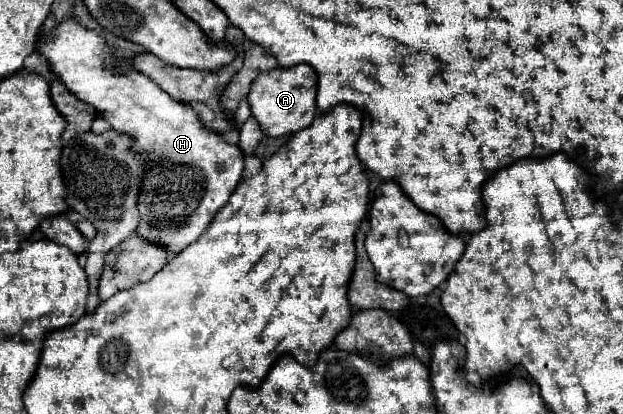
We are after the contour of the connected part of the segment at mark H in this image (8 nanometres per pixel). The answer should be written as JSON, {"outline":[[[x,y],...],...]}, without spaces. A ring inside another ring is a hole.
{"outline":[[[68,20],[66,24],[58,24],[52,34],[56,36],[56,40],[52,44],[40,46],[40,52],[50,62],[52,72],[70,88],[70,92],[74,92],[74,96],[94,106],[112,124],[116,132],[126,132],[134,136],[138,152],[154,152],[150,172],[142,182],[142,196],[138,198],[142,220],[136,232],[140,236],[146,236],[146,240],[166,244],[174,254],[184,250],[208,228],[216,212],[228,202],[230,194],[238,186],[240,176],[244,172],[244,156],[240,148],[236,144],[228,144],[220,134],[206,130],[190,106],[172,100],[162,88],[158,88],[158,84],[130,68],[126,60],[114,56],[114,50],[96,32],[90,32],[78,22]]]}

